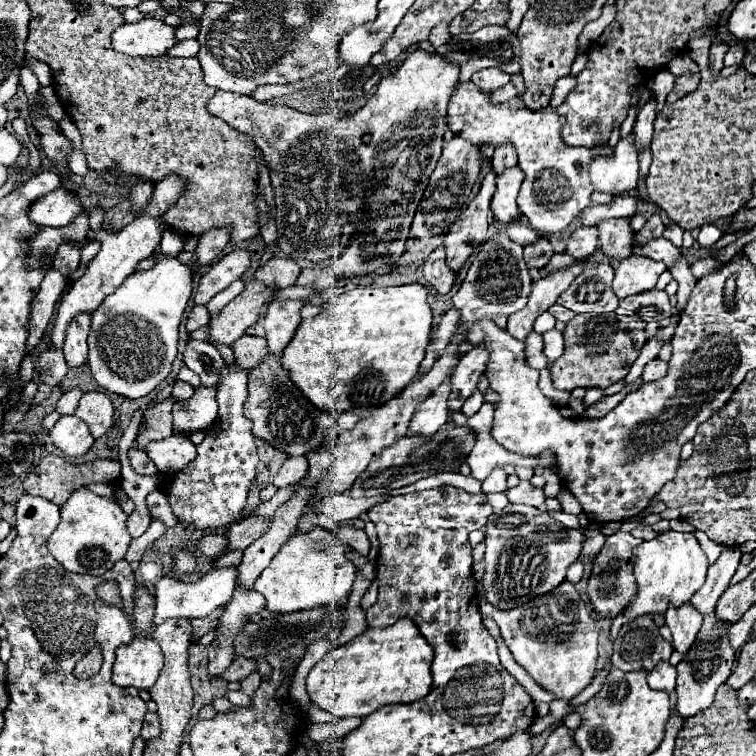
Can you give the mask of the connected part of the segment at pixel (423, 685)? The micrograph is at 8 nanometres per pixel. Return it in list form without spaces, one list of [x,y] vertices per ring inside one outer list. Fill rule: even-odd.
[[[399,618],[385,628],[367,628],[347,644],[335,646],[307,676],[311,700],[335,718],[365,718],[385,704],[411,704],[431,690],[433,648],[409,618]]]

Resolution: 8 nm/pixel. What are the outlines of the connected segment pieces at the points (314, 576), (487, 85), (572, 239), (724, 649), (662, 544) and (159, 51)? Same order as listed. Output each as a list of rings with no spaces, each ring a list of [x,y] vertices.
[[[313,528],[305,534],[291,536],[273,556],[271,564],[255,580],[255,590],[267,600],[269,612],[299,612],[317,606],[347,604],[351,586],[357,578],[357,568],[347,558],[349,546],[341,544],[337,536],[325,528]]]
[[[485,68],[485,70],[477,72],[471,80],[477,88],[481,88],[483,92],[489,94],[489,92],[495,92],[497,88],[505,86],[509,82],[509,74],[499,68]]]
[[[579,226],[567,240],[567,254],[573,258],[585,258],[597,250],[597,228]]]
[[[705,616],[703,628],[697,634],[697,640],[693,648],[685,654],[685,658],[677,664],[677,700],[675,700],[675,712],[681,718],[691,718],[697,712],[705,710],[717,692],[717,688],[727,680],[731,674],[731,666],[735,660],[735,652],[727,642],[727,630],[723,628],[723,620],[717,616]]]
[[[663,532],[657,538],[643,542],[635,548],[635,578],[637,578],[637,596],[621,616],[613,620],[611,630],[619,632],[623,624],[629,624],[629,620],[635,620],[643,614],[663,614],[669,606],[681,606],[691,600],[691,596],[703,586],[705,572],[707,572],[709,560],[703,554],[699,542],[691,532]]]
[[[143,18],[113,32],[113,50],[127,56],[163,56],[175,44],[175,28],[163,20]]]

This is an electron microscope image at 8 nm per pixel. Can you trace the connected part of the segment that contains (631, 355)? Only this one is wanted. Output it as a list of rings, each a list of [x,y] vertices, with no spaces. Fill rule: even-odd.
[[[577,314],[565,328],[565,354],[551,364],[551,378],[557,390],[573,390],[577,386],[607,388],[627,376],[641,346],[645,344],[645,322],[637,316],[585,316]]]

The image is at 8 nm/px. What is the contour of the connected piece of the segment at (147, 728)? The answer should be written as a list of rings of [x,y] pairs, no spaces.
[[[147,712],[145,714],[145,720],[143,720],[141,732],[151,732],[151,738],[153,736],[159,736],[159,716],[153,714],[153,712]]]

